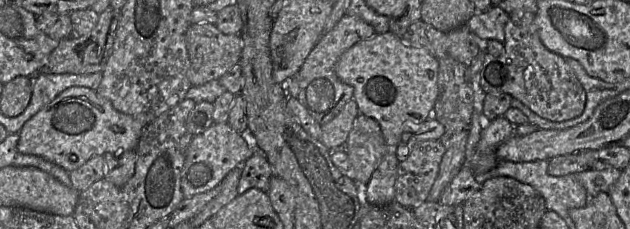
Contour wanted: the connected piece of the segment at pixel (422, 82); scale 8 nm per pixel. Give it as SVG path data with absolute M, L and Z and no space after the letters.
M388 31L360 41L344 52L336 64L335 71L342 82L353 87L353 99L357 103L359 113L379 123L385 140L385 152L380 164L367 185L361 187L363 200L370 205L389 204L395 201L395 184L399 164L397 147L402 143L401 136L404 132L429 119L433 114L438 94L439 60L426 49L407 45L396 34Z

